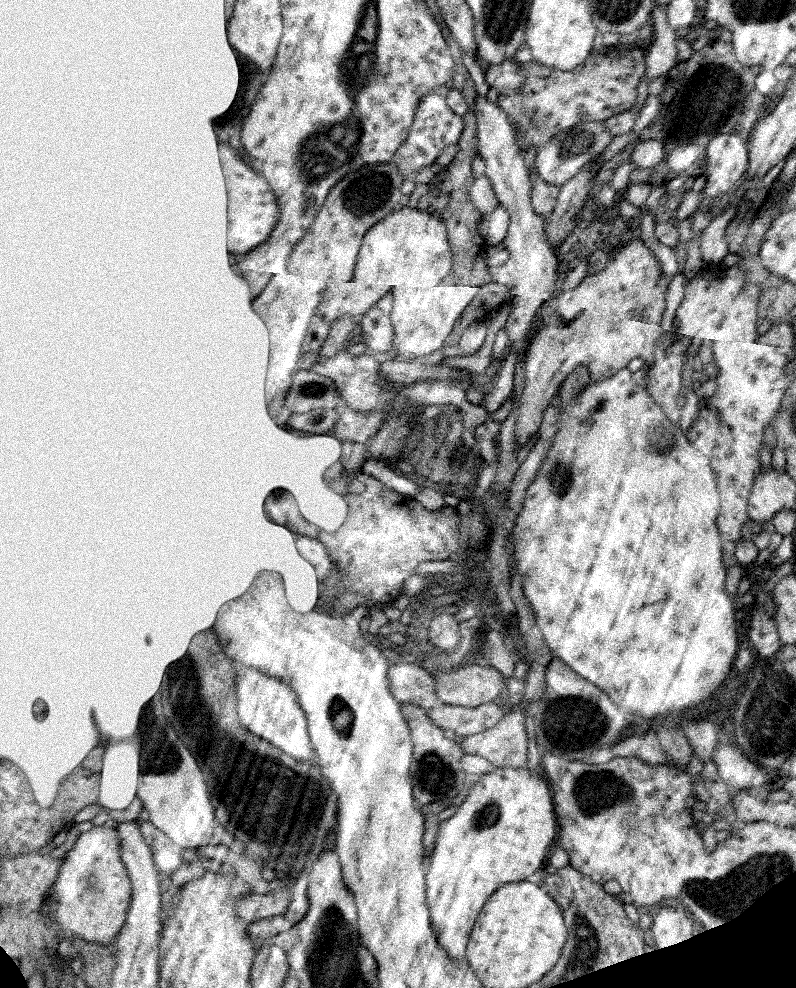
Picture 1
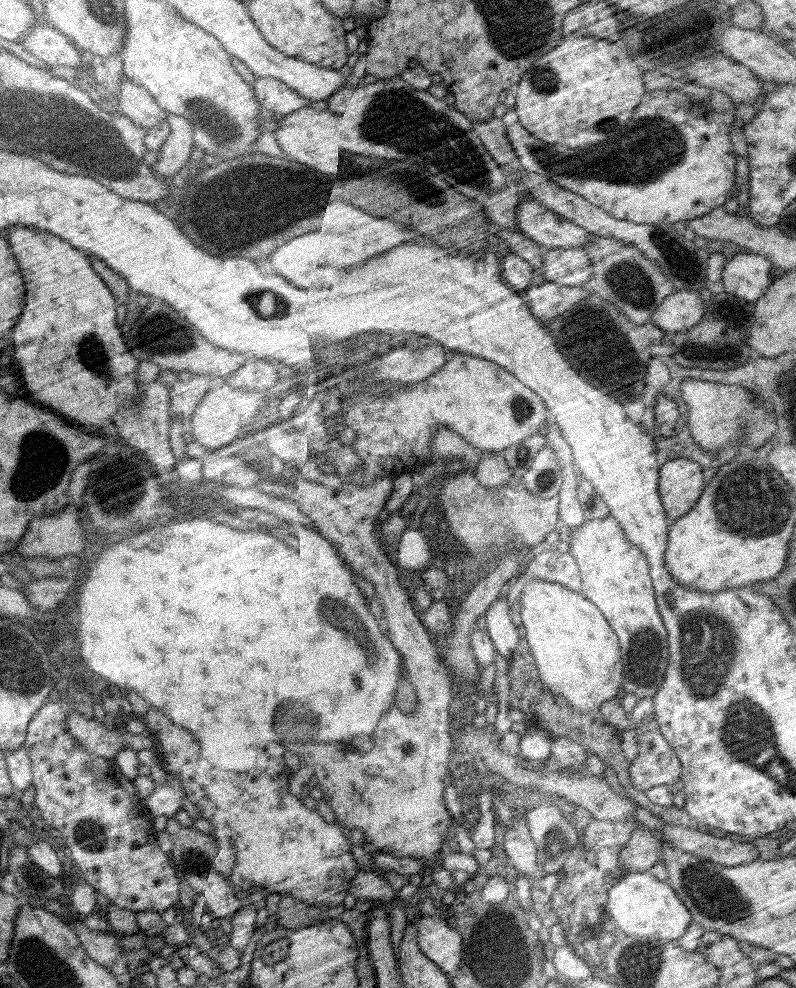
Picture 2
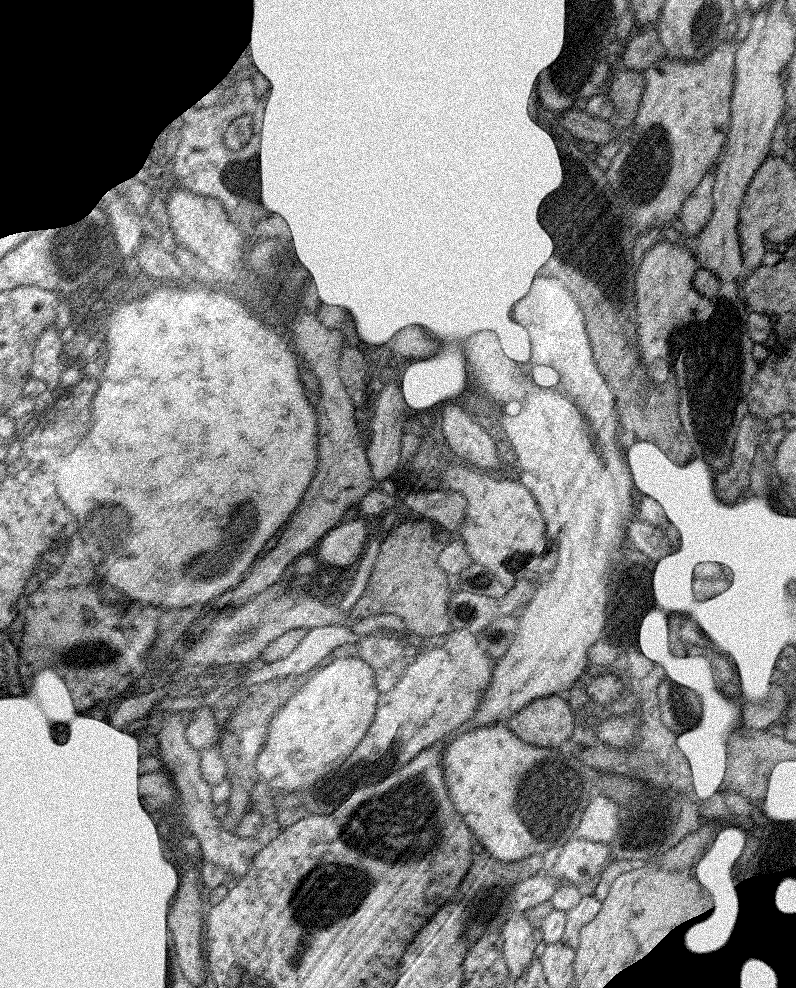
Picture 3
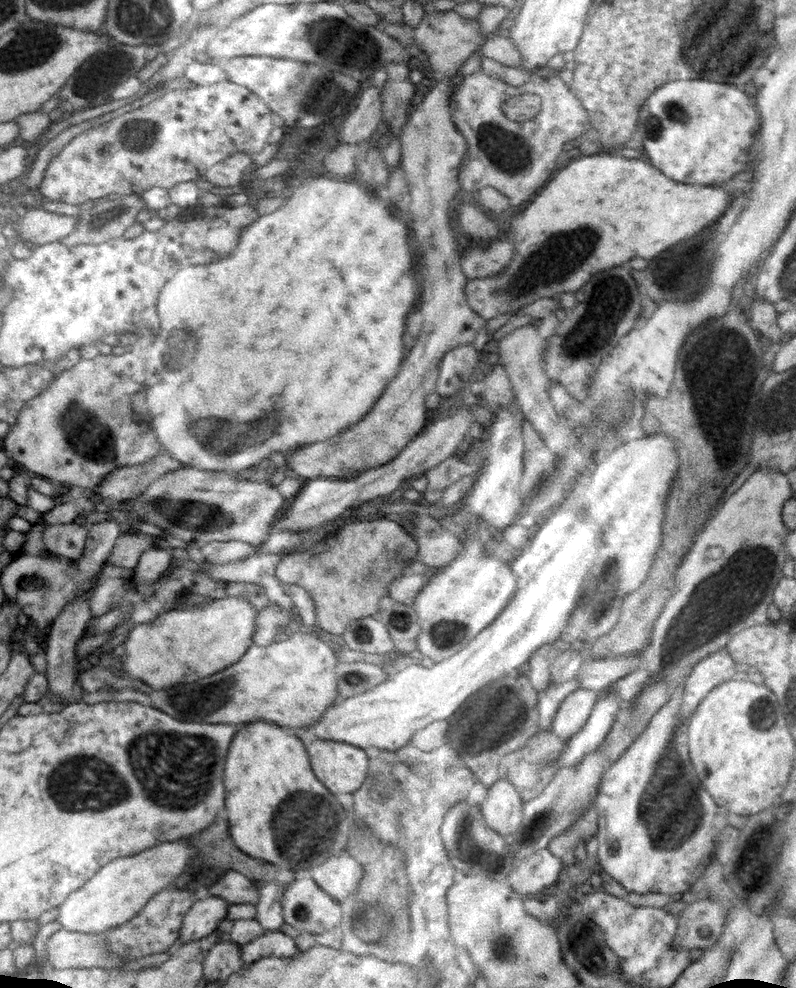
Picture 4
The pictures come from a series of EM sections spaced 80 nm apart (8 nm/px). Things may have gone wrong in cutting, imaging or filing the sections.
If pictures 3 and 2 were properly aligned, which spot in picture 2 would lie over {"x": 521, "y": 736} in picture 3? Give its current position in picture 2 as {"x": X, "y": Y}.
{"x": 682, "y": 513}

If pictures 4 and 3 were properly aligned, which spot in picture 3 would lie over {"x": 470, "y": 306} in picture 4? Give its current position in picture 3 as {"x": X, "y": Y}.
{"x": 329, "y": 327}

